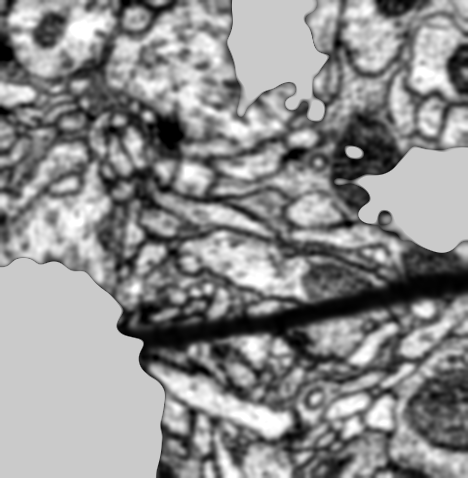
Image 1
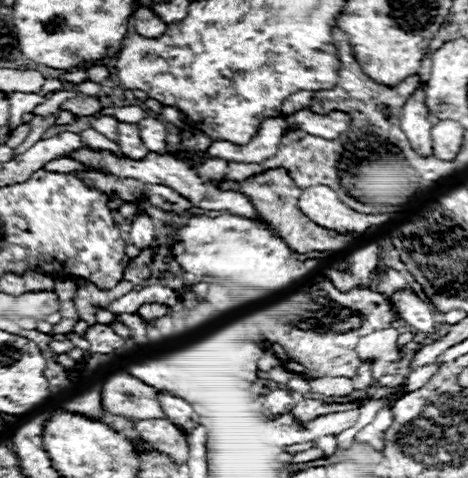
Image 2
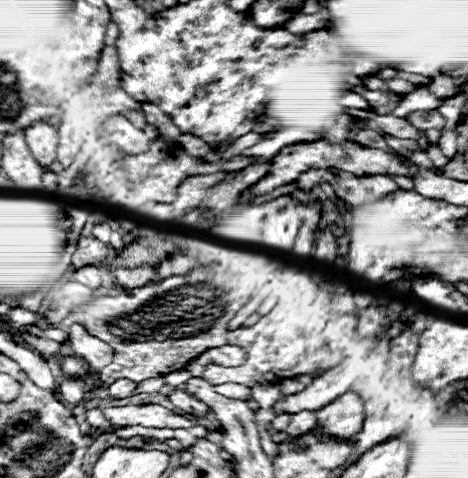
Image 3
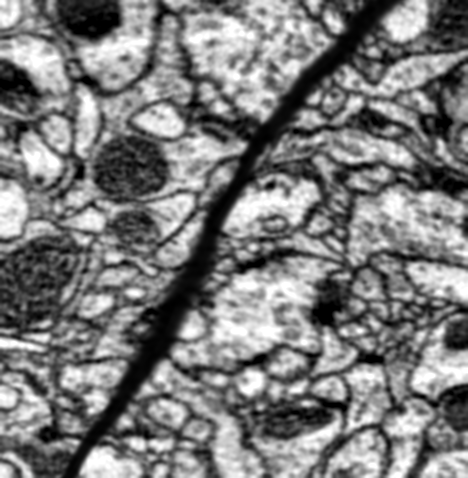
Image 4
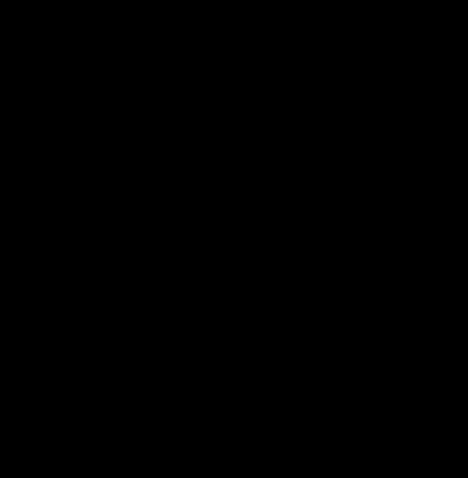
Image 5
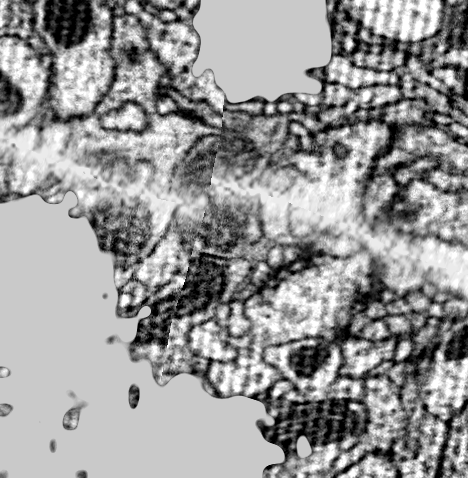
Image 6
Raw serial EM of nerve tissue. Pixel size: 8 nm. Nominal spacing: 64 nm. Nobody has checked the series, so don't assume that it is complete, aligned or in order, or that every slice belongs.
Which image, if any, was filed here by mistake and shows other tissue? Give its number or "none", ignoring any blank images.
none

